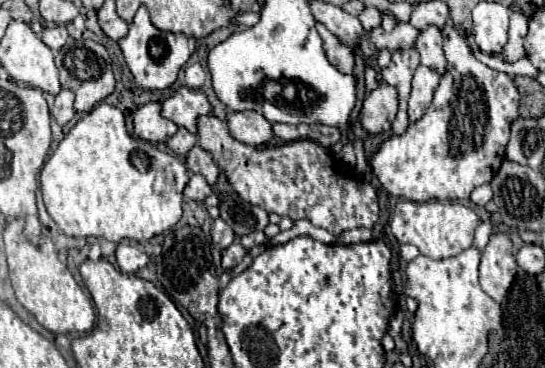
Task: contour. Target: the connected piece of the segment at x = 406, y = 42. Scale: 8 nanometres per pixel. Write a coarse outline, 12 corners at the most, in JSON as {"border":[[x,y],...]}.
{"border":[[398,23],[392,33],[374,27],[376,47],[396,51],[412,47],[418,29]]}

